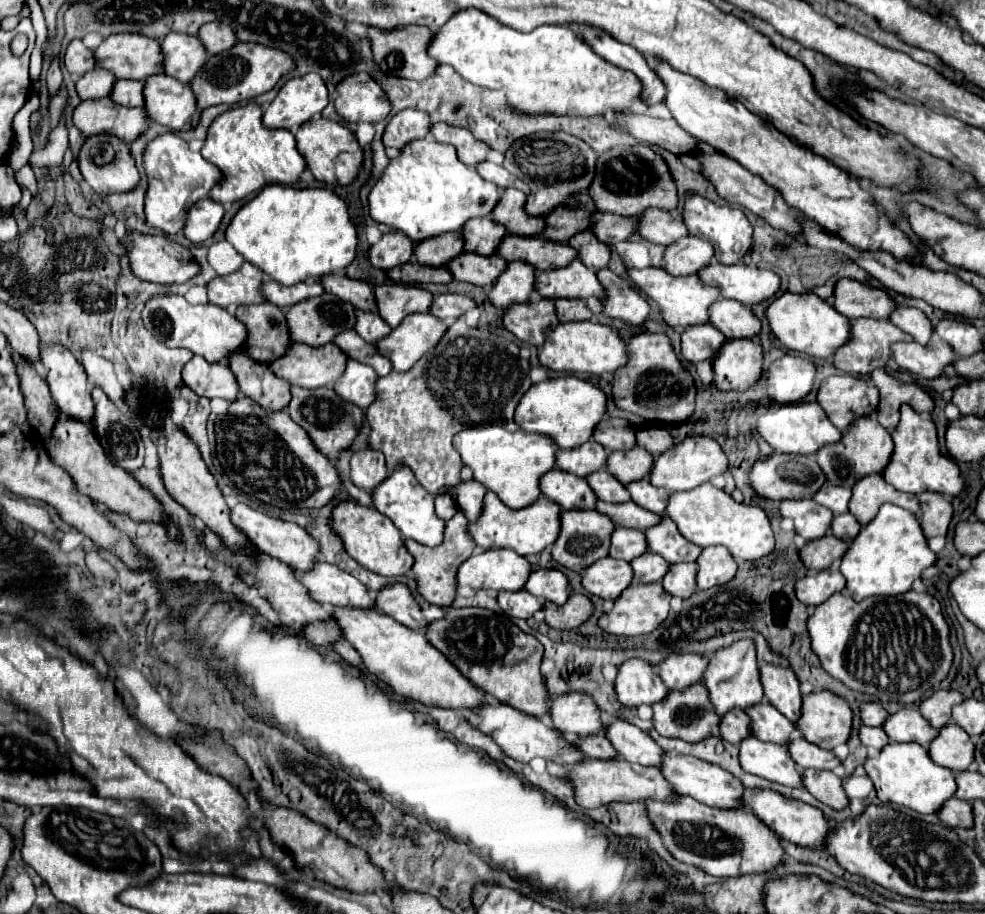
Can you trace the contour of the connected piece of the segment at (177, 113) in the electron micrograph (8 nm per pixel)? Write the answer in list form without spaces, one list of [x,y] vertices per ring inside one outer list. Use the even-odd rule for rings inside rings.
[[[154,74],[144,82],[144,110],[150,120],[170,130],[190,130],[200,118],[190,86],[166,74]]]

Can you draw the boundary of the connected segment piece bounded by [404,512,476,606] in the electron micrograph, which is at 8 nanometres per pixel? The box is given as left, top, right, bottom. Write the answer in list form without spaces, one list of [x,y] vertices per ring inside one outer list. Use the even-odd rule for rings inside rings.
[[[456,512],[454,518],[450,518],[446,522],[444,528],[444,540],[442,544],[434,546],[434,548],[424,548],[422,544],[416,544],[414,540],[404,540],[406,550],[414,556],[414,566],[412,566],[412,574],[416,578],[416,588],[418,594],[438,606],[450,606],[450,602],[456,596],[456,568],[472,554],[472,550],[476,548],[472,544],[472,540],[468,540],[468,532],[466,532],[466,516],[462,512]]]

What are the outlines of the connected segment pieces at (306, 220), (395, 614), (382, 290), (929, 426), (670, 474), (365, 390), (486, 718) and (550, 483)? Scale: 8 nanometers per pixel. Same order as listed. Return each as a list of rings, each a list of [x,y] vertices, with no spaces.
[[[272,184],[266,186],[256,198],[246,202],[226,228],[226,240],[244,256],[244,260],[258,266],[274,282],[292,286],[308,278],[322,278],[334,270],[344,270],[356,256],[356,230],[348,218],[348,210],[342,198],[326,188],[296,188]]]
[[[398,582],[378,590],[374,606],[408,628],[424,630],[424,624],[428,624],[428,620],[420,614],[420,606],[414,602],[406,584]]]
[[[384,284],[374,288],[378,314],[384,322],[388,322],[390,328],[396,328],[400,320],[414,312],[428,312],[432,304],[432,294],[422,288],[414,286],[396,286],[396,284]]]
[[[908,404],[900,408],[900,422],[892,432],[892,440],[894,440],[894,452],[890,456],[888,466],[882,470],[882,476],[888,484],[908,494],[920,494],[930,490],[930,492],[940,492],[948,498],[958,496],[964,490],[964,482],[960,478],[956,462],[942,456],[938,450],[938,436],[934,422],[920,416]]]
[[[686,436],[682,442],[674,444],[666,452],[654,456],[654,464],[650,470],[650,484],[658,488],[666,488],[668,492],[682,492],[700,486],[702,482],[710,480],[714,474],[722,474],[728,466],[726,454],[722,452],[720,444],[708,436]]]
[[[352,358],[346,360],[346,368],[342,376],[334,382],[334,390],[342,400],[348,400],[362,410],[368,408],[374,396],[374,382],[376,382],[376,372],[370,366],[364,366]]]
[[[484,702],[480,704],[480,708],[476,708],[476,712],[470,712],[472,716],[480,718],[478,722],[478,730],[486,736],[490,736],[498,746],[500,750],[518,760],[518,762],[530,762],[532,758],[540,756],[544,760],[558,760],[558,762],[566,762],[566,764],[576,764],[576,760],[582,760],[584,756],[574,748],[574,744],[568,744],[556,730],[552,730],[544,720],[540,718],[534,718],[534,716],[528,716],[528,714],[522,714],[518,712],[516,708],[508,706],[508,704],[490,704],[490,702]]]
[[[556,468],[540,476],[540,490],[562,510],[592,510],[596,502],[596,494],[588,488],[584,478]]]

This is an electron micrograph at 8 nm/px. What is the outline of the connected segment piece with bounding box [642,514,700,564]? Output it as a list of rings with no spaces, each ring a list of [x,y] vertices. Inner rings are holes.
[[[660,514],[660,524],[654,524],[642,532],[646,536],[648,550],[664,556],[664,560],[672,564],[696,562],[696,556],[700,556],[700,546],[684,540],[672,518],[666,514]]]

